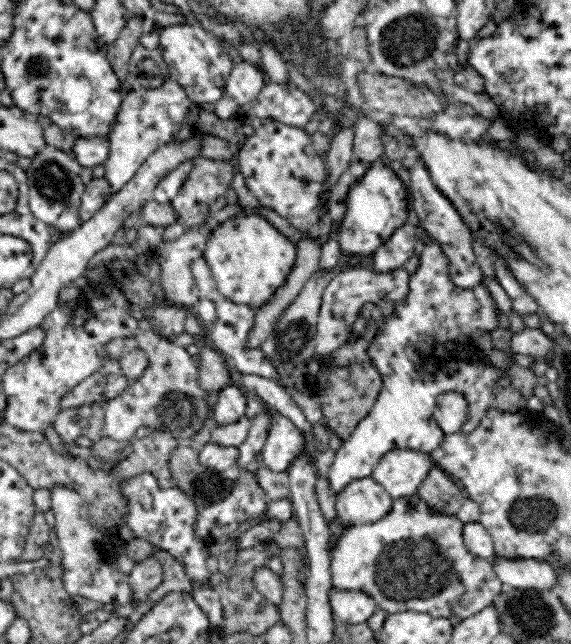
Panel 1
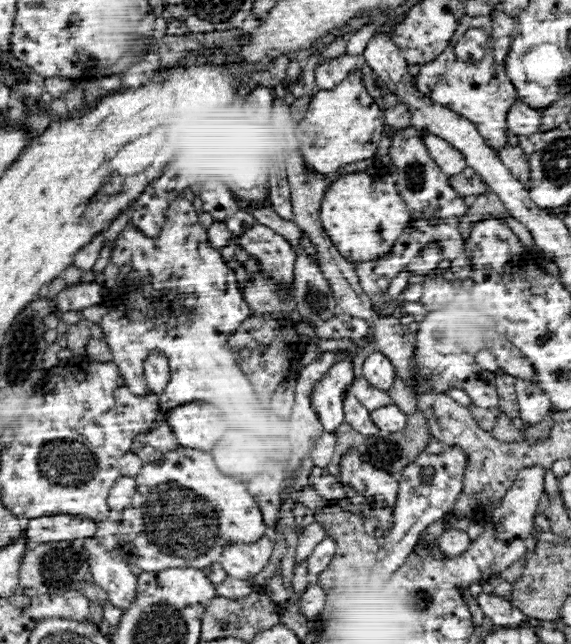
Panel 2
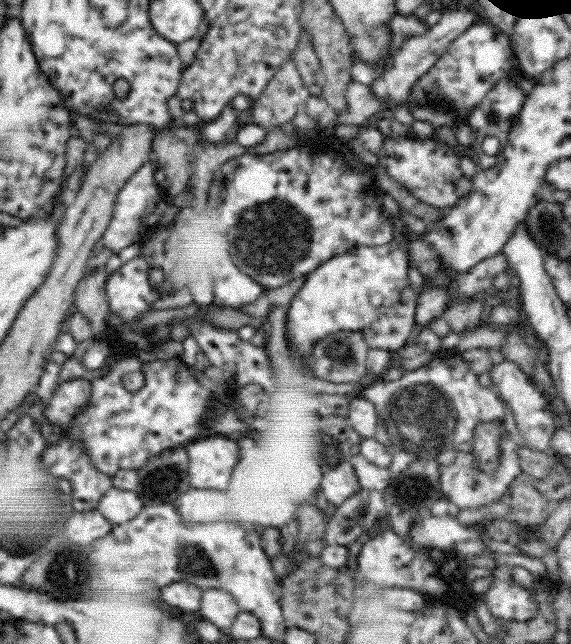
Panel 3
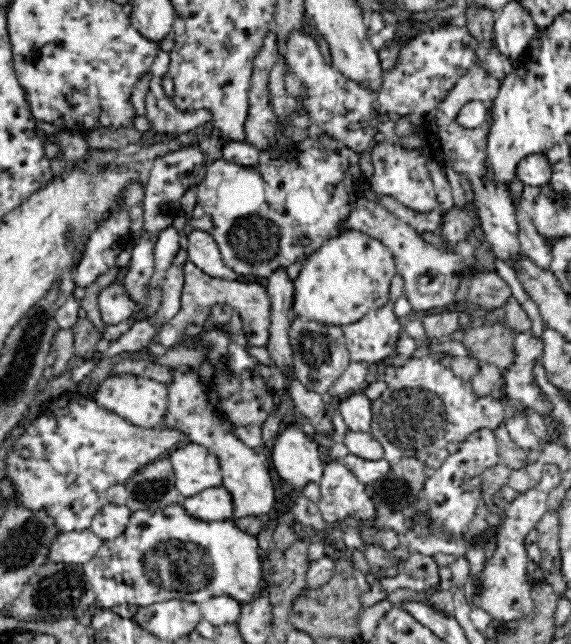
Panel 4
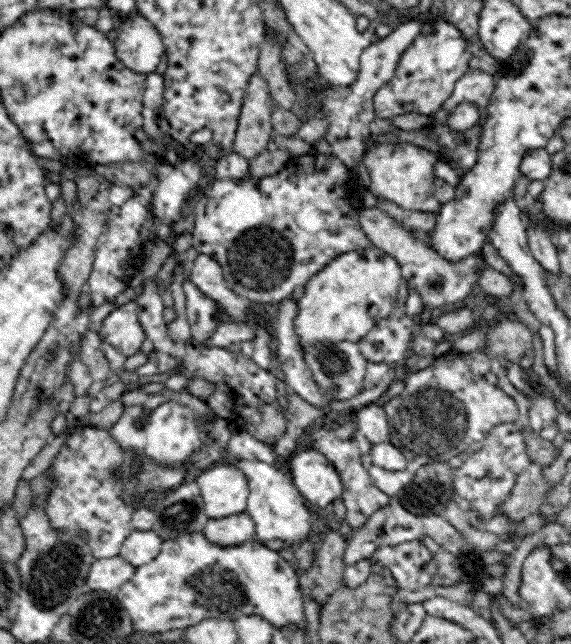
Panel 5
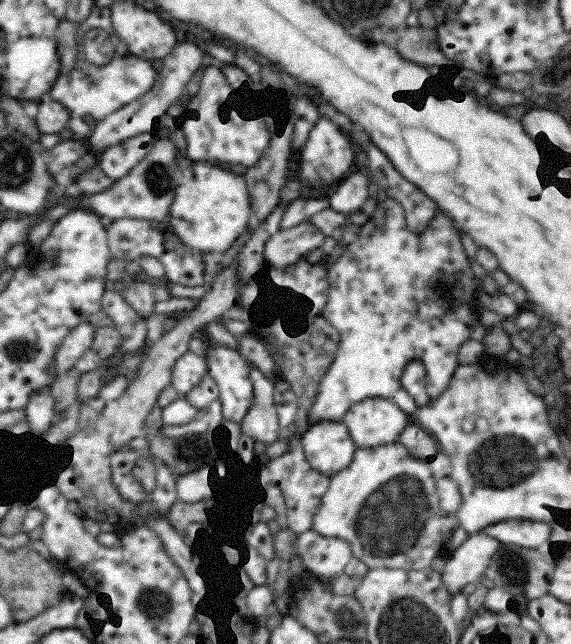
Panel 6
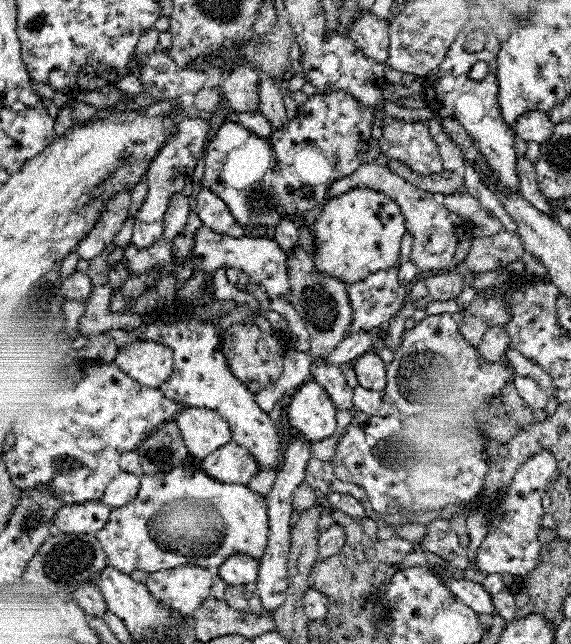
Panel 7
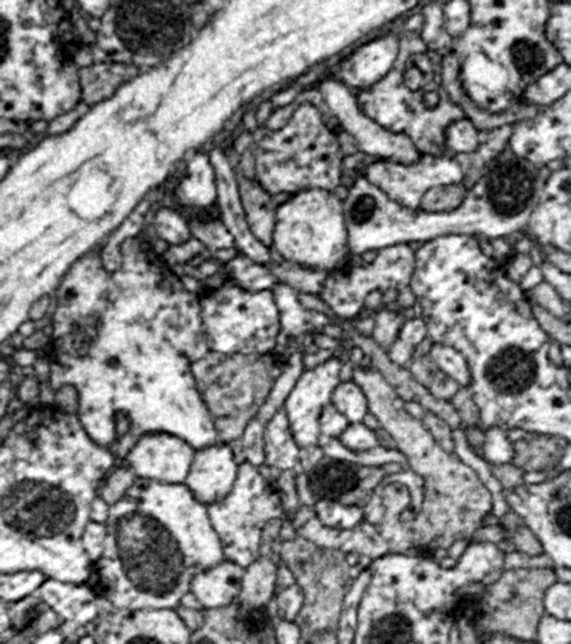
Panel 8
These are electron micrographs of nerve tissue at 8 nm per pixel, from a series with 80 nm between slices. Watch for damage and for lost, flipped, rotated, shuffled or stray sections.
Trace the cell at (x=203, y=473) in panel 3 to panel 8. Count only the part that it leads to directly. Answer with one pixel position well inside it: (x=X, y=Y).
(x=163, y=457)

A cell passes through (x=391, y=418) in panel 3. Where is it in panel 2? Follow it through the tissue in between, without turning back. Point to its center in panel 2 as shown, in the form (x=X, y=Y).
(x=439, y=363)

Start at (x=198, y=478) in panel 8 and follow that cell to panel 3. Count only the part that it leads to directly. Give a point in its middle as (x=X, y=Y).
(x=197, y=507)

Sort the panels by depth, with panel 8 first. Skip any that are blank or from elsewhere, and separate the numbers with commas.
8, 6, 2, 1, 7, 4, 5, 3

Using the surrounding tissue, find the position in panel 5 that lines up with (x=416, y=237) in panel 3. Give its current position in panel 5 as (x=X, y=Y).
(x=403, y=243)

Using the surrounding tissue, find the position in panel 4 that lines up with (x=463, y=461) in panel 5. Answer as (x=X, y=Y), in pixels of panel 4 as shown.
(x=440, y=461)

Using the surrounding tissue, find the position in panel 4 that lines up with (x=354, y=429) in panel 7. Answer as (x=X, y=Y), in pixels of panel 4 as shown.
(x=343, y=468)

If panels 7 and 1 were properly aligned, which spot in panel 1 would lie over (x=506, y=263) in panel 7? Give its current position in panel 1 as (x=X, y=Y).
(x=104, y=291)

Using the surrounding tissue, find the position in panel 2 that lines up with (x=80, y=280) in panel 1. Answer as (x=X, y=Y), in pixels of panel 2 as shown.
(x=531, y=253)

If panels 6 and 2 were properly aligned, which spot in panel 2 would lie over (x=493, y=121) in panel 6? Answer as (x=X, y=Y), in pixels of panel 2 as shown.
(x=77, y=121)

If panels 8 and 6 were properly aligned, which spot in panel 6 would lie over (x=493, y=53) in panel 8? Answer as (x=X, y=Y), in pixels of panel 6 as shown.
(x=21, y=33)

